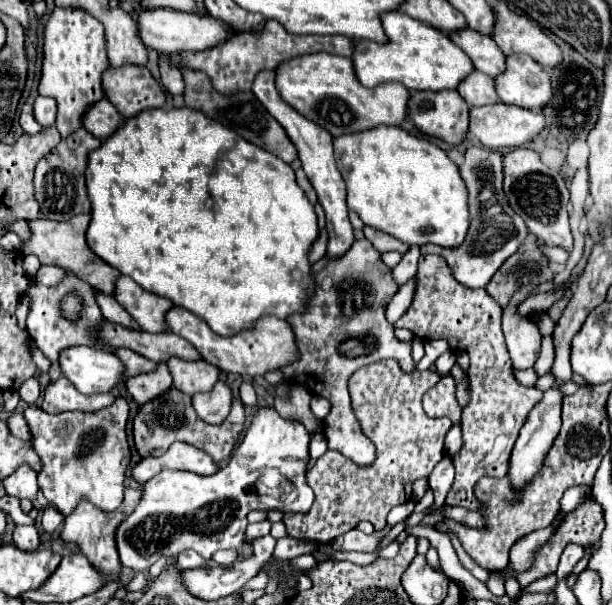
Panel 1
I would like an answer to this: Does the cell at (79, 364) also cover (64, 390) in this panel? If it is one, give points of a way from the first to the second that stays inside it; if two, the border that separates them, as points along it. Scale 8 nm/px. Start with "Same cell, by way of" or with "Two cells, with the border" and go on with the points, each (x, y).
Two cells, with the border (63, 377), (68, 378), (75, 385), (75, 388), (78, 388), (83, 394), (86, 395), (97, 395), (100, 393), (110, 391), (115, 392)

